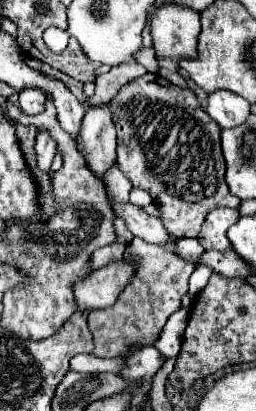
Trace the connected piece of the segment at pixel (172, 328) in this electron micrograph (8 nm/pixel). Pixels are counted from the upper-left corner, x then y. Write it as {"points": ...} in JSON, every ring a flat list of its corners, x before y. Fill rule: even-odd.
{"points":[[185,308,177,310,165,324,159,340,155,342,155,348,165,356,165,358,175,358,179,354,181,342,183,342,183,330,187,326,189,312]]}

